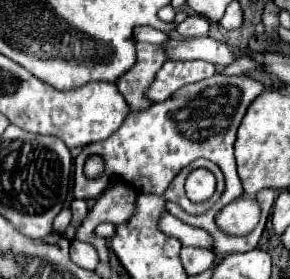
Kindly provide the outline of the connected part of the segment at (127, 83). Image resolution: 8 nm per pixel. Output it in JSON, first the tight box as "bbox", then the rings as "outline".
{"bbox":[115,43,165,111],"outline":[[[137,43],[137,59],[139,61],[115,83],[123,93],[125,101],[129,103],[131,111],[145,109],[151,105],[151,101],[147,101],[143,93],[147,85],[153,81],[155,73],[161,69],[165,61],[165,53],[157,45]]]}

